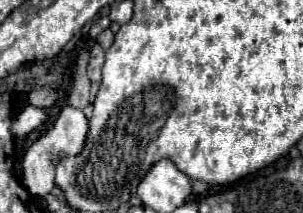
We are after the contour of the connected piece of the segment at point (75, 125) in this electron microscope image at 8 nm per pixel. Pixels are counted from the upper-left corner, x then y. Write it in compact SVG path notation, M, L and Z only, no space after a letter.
M65 106L61 110L61 114L57 116L55 124L27 148L25 158L23 158L23 184L33 196L45 196L45 190L53 188L53 182L45 182L45 176L55 174L55 166L61 158L75 156L83 150L87 130L89 130L89 122L87 122L83 110Z

